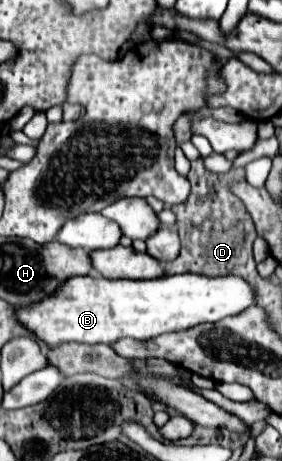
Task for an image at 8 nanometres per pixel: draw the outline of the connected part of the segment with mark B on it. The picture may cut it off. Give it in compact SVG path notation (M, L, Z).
M187 272L155 280L105 280L95 276L77 276L63 282L59 292L53 298L39 302L39 306L17 308L17 316L49 346L65 342L115 344L121 338L151 340L159 334L187 330L205 322L219 322L225 316L241 314L255 306L255 302L255 286L235 274L205 276Z

